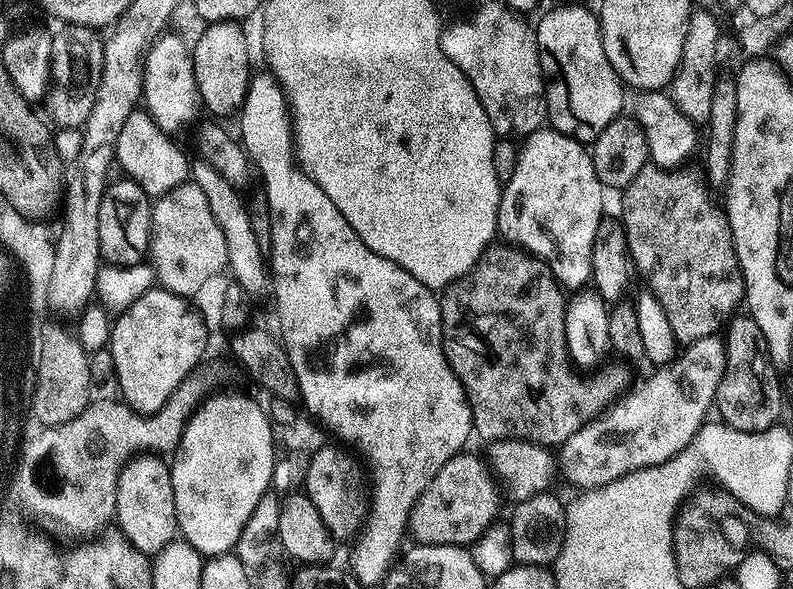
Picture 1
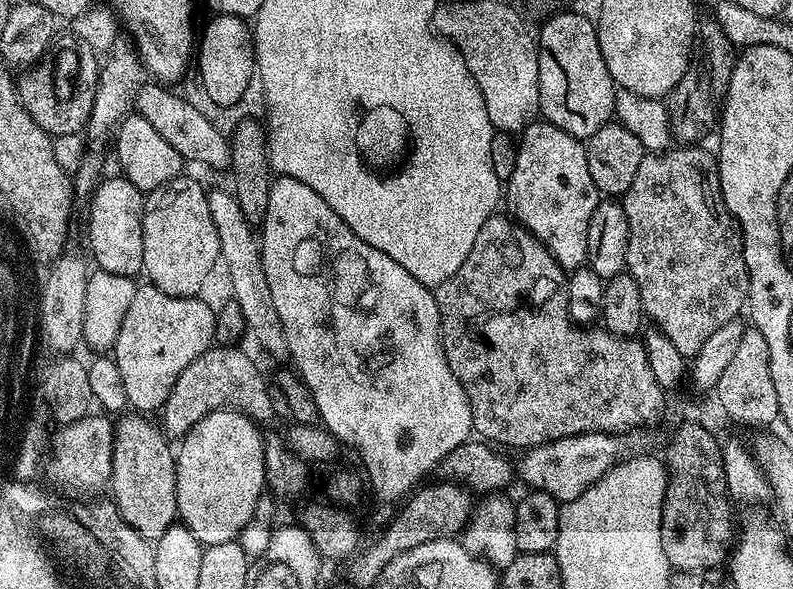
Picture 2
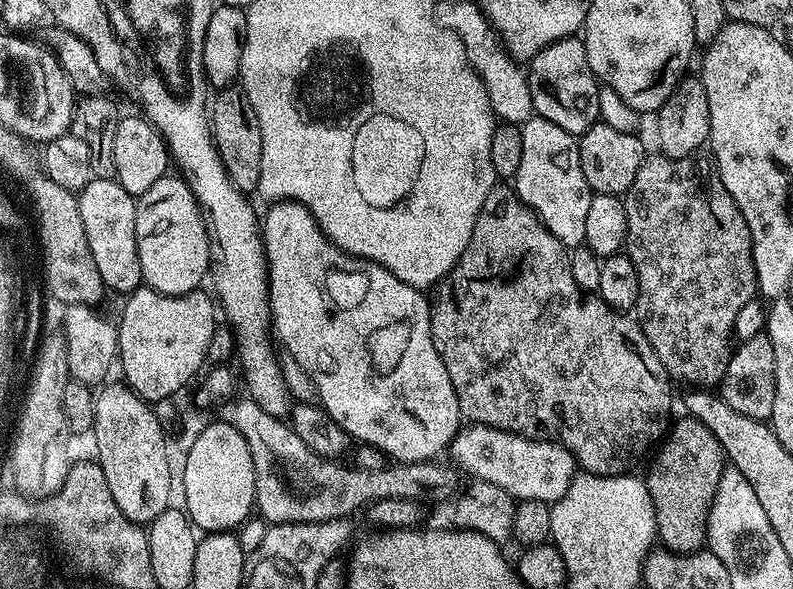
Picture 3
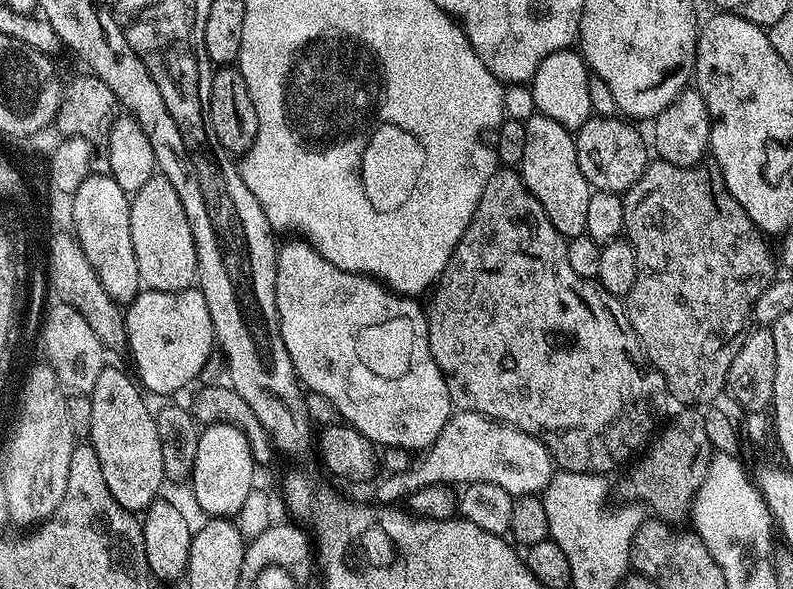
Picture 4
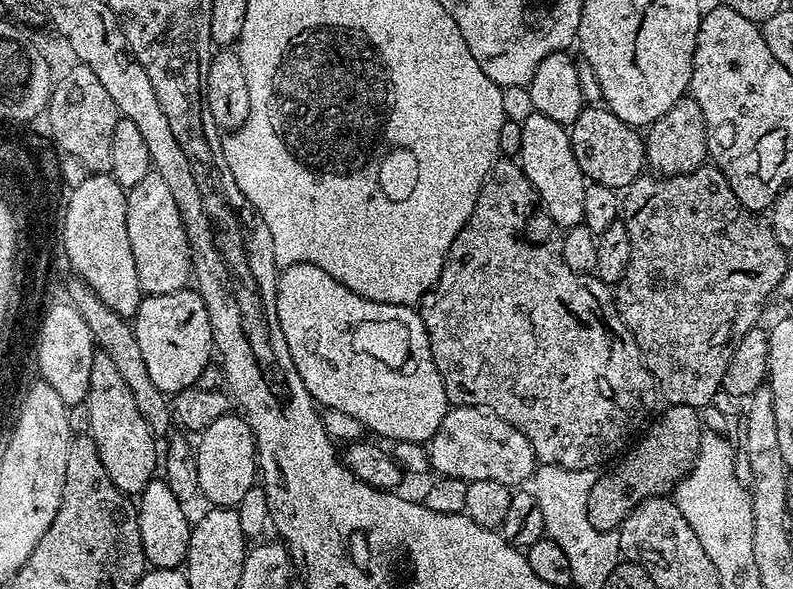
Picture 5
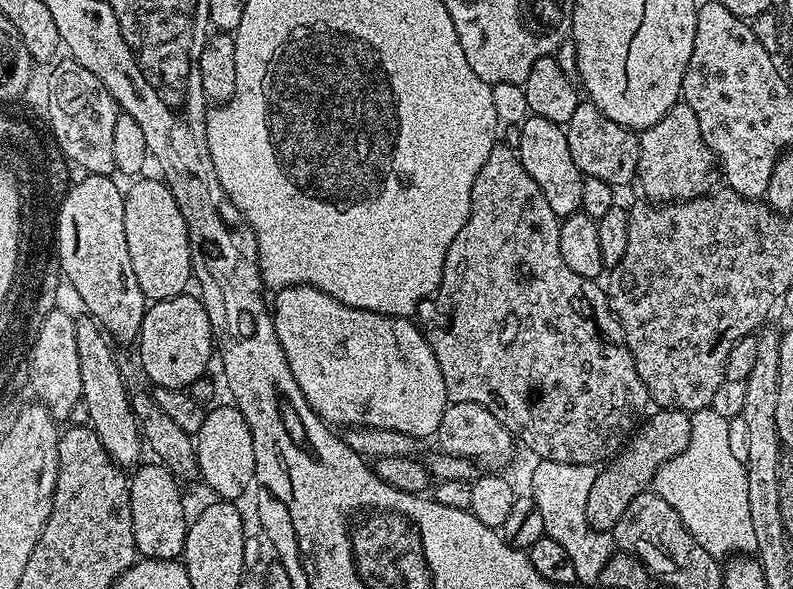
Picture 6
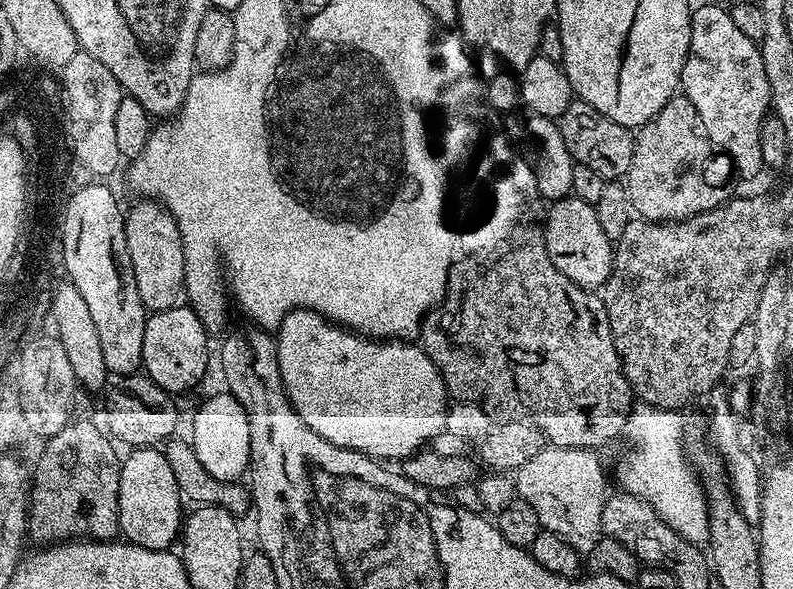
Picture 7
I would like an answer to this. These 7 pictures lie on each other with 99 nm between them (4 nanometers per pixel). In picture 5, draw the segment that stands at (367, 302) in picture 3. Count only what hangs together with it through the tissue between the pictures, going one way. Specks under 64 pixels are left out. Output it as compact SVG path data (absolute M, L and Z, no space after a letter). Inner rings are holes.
M292 264L279 273L276 282L276 313L278 322L282 326L282 338L286 338L290 358L294 358L294 370L298 374L298 378L302 378L312 399L316 401L317 405L324 408L342 410L342 414L350 414L350 418L358 418L358 422L369 433L377 432L378 435L390 440L389 442L431 441L438 426L442 426L442 418L450 407L446 398L446 386L442 386L442 374L438 374L438 366L434 366L434 358L430 354L430 342L428 341L428 331L424 325L424 317L419 311L417 313L416 311L415 307L407 304L383 304L367 300L364 296L354 294L354 290L350 290L345 284L330 278L324 270L313 264Z

